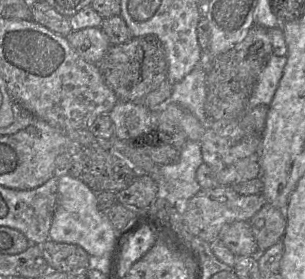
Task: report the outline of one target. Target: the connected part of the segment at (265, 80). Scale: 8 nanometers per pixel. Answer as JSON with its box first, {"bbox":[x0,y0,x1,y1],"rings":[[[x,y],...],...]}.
{"bbox":[247,55,287,110],"rings":[[[272,55],[259,75],[258,81],[247,103],[247,110],[252,110],[258,105],[269,106],[287,62],[286,56]]]}

